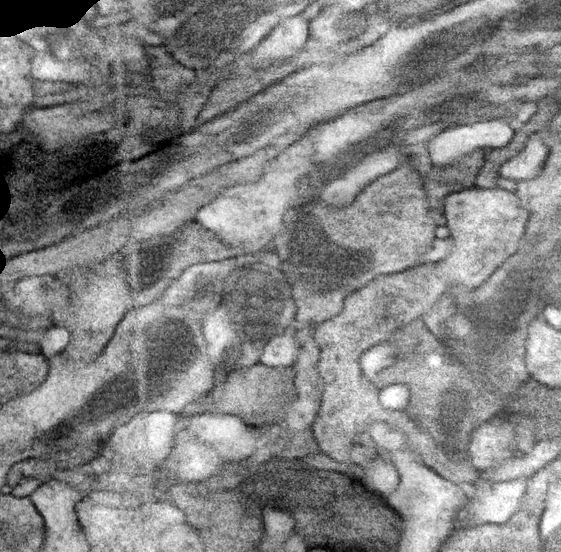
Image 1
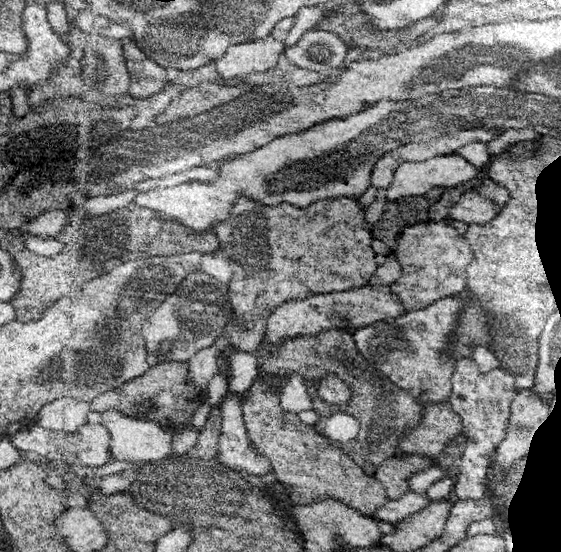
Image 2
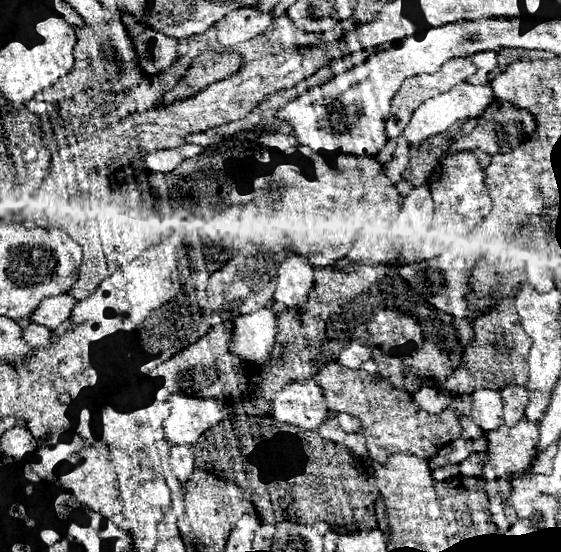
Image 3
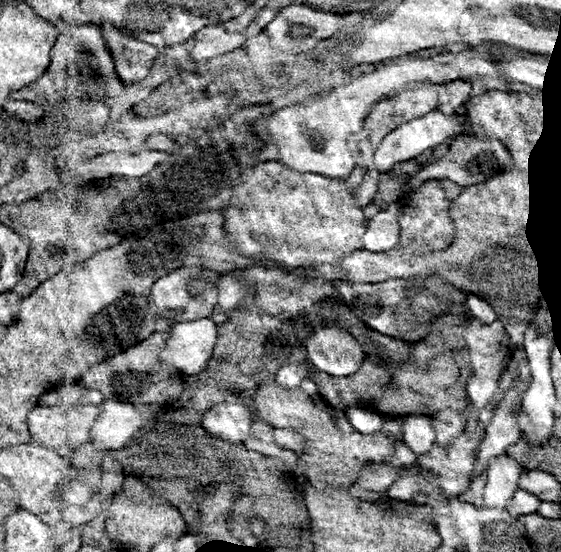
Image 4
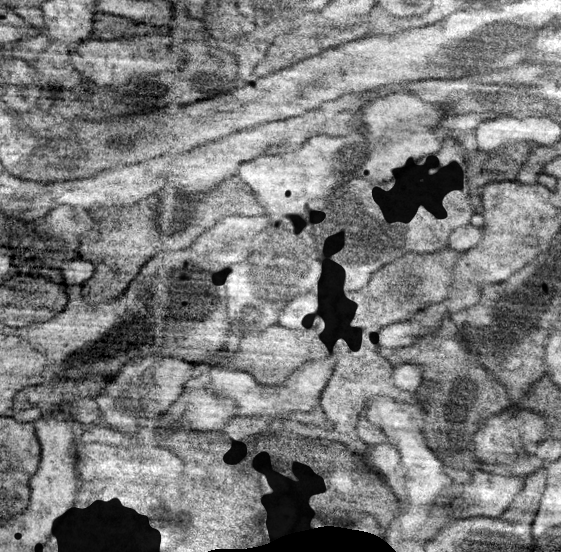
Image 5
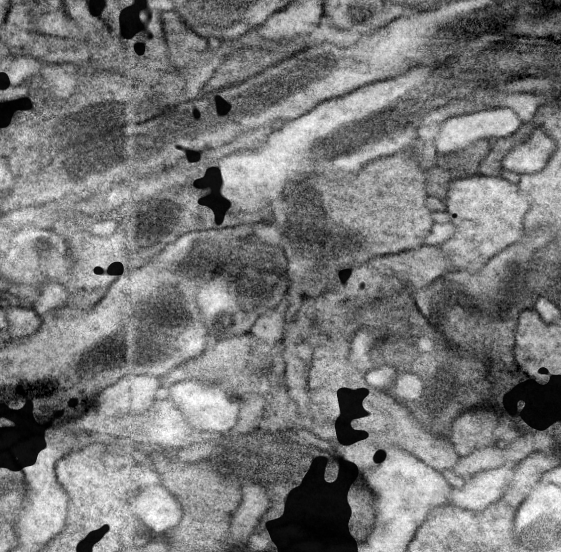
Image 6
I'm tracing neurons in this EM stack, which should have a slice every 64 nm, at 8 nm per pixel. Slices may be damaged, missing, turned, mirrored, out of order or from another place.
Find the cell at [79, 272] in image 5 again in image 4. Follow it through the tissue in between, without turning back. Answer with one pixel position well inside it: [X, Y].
[6, 308]

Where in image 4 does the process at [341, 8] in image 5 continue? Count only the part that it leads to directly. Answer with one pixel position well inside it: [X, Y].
[212, 42]

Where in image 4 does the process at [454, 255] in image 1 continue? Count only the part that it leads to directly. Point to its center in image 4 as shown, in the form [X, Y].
[426, 226]

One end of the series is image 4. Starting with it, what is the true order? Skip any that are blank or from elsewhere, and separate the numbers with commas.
4, 3, 2, 6, 1, 5

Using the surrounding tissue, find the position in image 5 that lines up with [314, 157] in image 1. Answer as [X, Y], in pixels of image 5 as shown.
[361, 128]

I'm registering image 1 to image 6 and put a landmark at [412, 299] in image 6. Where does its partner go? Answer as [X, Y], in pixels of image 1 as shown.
[419, 316]

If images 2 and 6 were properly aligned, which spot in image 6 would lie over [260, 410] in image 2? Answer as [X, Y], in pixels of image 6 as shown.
[325, 375]

